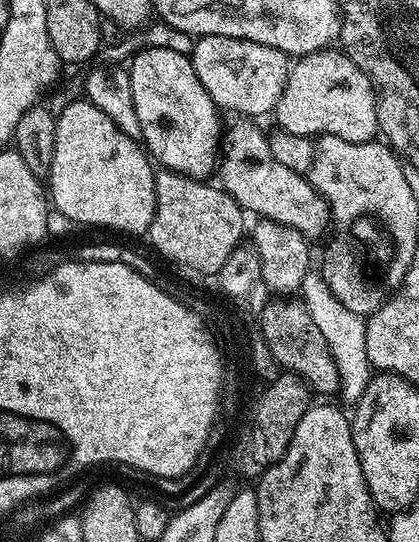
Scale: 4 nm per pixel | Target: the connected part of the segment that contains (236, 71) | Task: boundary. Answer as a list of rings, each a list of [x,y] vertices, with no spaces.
[[[206,35],[195,38],[190,54],[192,66],[198,75],[202,87],[214,99],[216,108],[221,111],[229,109],[232,113],[245,113],[245,118],[260,119],[263,113],[271,114],[276,108],[278,99],[286,87],[288,70],[290,68],[289,54],[278,51],[275,47],[266,47],[262,43],[254,43],[246,39],[230,39],[226,35]]]

